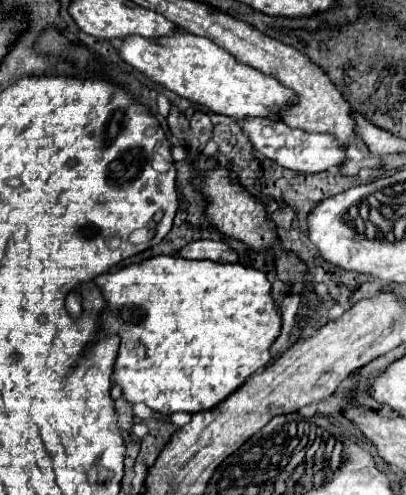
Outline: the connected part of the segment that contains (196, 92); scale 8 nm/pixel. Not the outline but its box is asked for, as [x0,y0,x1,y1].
[117,29,295,119]

